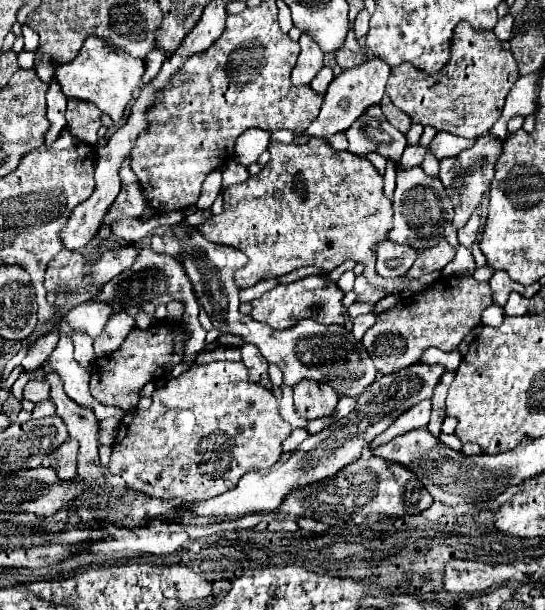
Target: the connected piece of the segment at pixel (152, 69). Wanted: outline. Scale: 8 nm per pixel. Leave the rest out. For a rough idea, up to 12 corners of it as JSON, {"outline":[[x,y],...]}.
{"outline":[[90,37],[56,69],[66,97],[118,122],[164,60]]}

